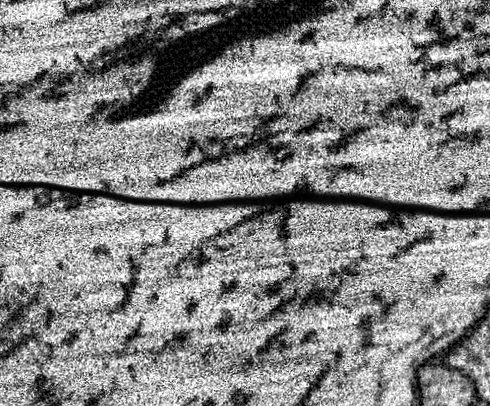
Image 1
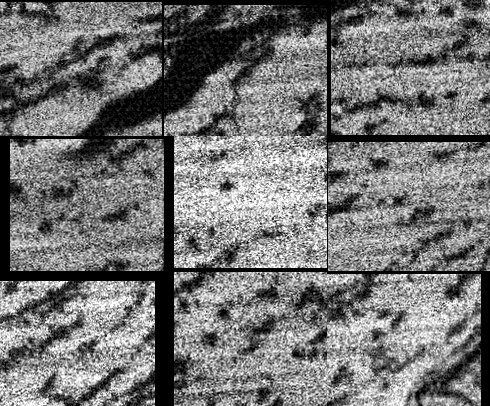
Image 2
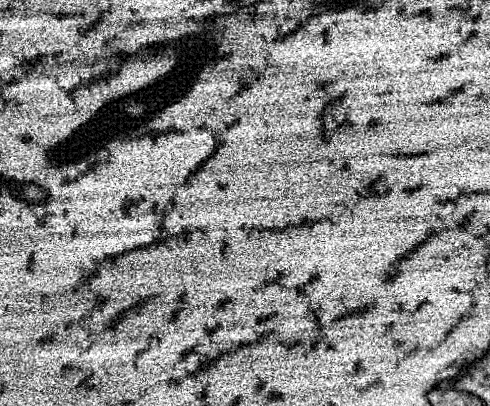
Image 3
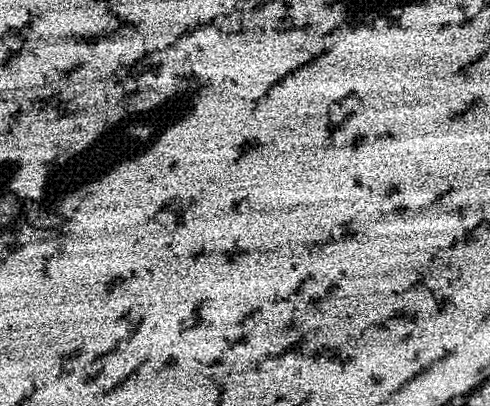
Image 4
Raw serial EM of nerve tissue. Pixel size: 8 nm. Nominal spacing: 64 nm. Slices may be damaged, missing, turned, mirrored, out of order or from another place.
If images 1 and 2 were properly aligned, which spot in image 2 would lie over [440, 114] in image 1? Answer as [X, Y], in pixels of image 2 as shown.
[463, 106]

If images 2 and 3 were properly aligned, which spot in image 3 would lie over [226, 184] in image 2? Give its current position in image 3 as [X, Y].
[216, 187]

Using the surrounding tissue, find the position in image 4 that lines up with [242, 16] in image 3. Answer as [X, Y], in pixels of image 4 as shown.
[247, 35]

